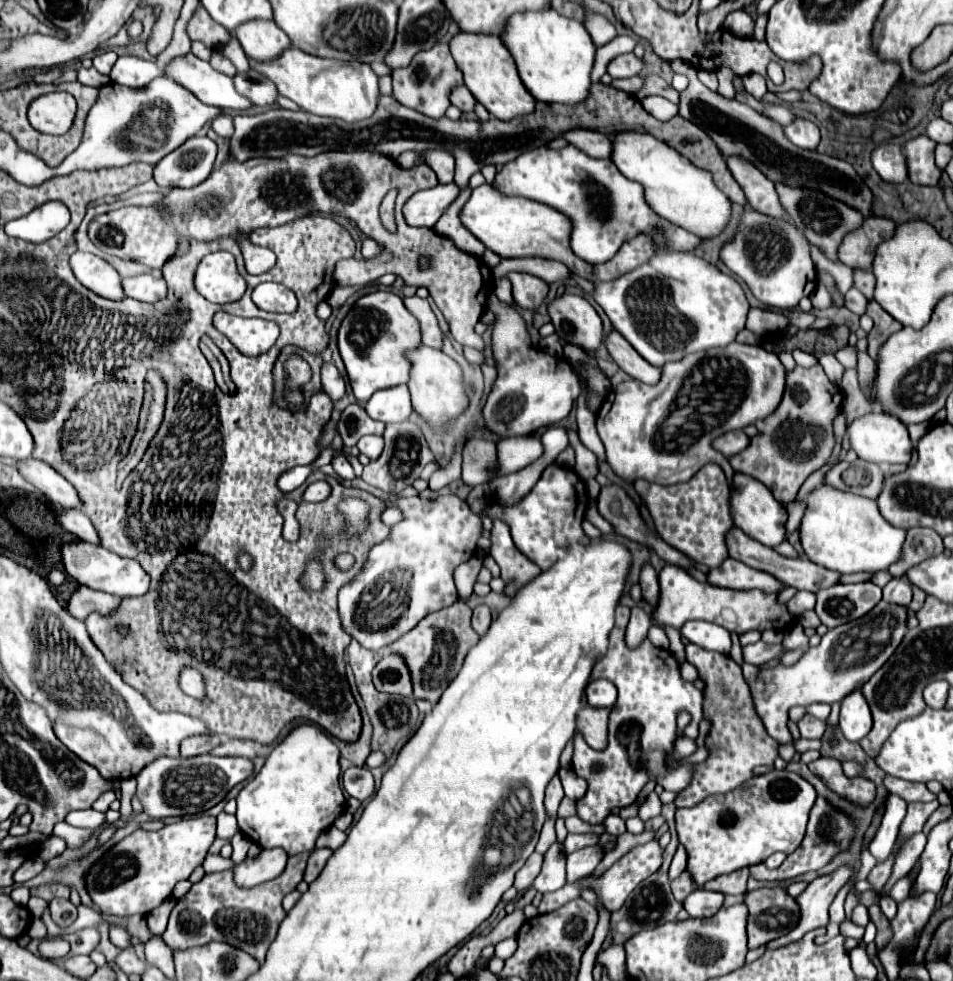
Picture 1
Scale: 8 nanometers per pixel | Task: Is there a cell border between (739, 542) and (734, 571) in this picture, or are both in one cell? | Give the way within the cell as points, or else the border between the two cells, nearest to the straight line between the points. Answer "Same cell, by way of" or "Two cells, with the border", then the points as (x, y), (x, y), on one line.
Two cells, with the border (729, 558), (746, 563), (753, 569), (766, 571), (777, 579), (782, 580), (786, 586)

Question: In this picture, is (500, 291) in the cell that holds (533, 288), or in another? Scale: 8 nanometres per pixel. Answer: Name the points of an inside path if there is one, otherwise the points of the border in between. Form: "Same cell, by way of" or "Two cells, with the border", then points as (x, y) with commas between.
Two cells, with the border (506, 277), (507, 279), (509, 279), (512, 285), (512, 296), (514, 299), (514, 303)

